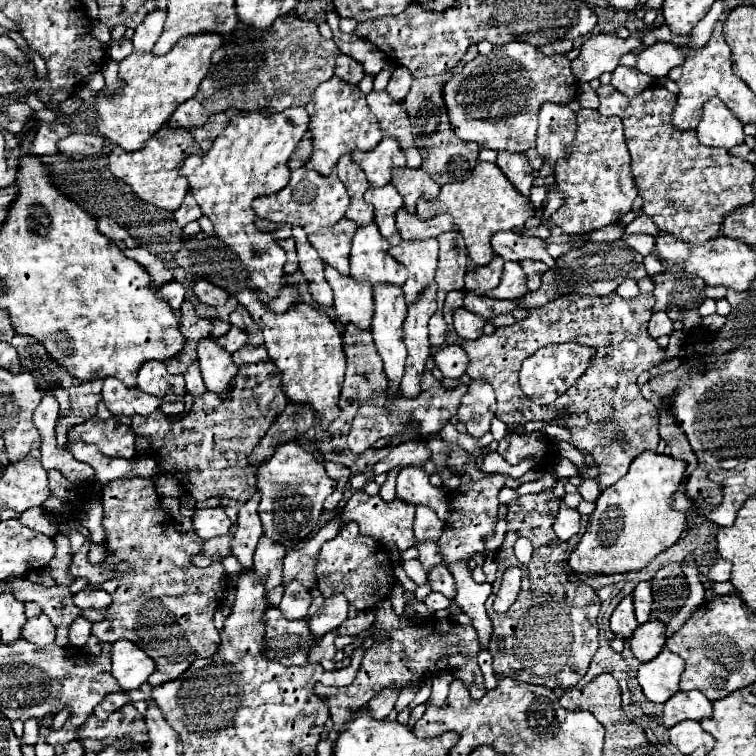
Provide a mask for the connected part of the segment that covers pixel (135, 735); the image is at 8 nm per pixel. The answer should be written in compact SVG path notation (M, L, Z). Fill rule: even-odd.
M124 705L122 709L114 711L106 721L98 721L94 715L82 725L80 743L86 751L100 753L104 747L114 743L116 739L134 739L142 745L148 743L146 739L146 723L136 711L134 705Z

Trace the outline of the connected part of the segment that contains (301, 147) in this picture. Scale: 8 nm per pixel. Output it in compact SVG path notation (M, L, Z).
M303 138L299 143L298 147L294 151L294 153L290 156L288 161L288 166L290 170L296 170L292 167L292 161L294 162L297 159L301 159L303 161L307 161L310 158L313 149L312 138Z

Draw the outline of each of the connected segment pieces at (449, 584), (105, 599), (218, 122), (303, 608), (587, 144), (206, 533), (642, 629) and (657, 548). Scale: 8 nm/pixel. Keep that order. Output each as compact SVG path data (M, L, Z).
M442 563L442 565L434 567L432 573L428 575L428 585L432 587L432 591L438 591L444 597L452 599L452 597L456 597L456 583L452 581L450 575L452 573L448 573L448 567Z
M90 587L86 591L80 591L78 595L74 595L74 603L80 607L80 609L86 609L86 607L108 607L112 603L112 595L98 589L98 587Z
M216 113L216 115L212 115L212 117L210 117L210 121L208 121L204 127L190 129L190 133L194 135L194 139L198 141L198 145L202 147L202 151L204 151L204 153L212 147L214 139L224 131L224 125L226 125L228 121L230 121L230 117L228 117L228 115L224 115L224 113Z
M292 581L286 591L284 591L284 597L278 605L278 609L282 611L282 615L290 621L296 621L296 619L306 619L308 617L308 609L310 609L310 603L312 603L312 597L308 593L308 589L304 589L300 583Z
M594 109L578 111L576 141L572 153L556 165L558 189L562 193L562 207L552 215L552 223L564 233L590 233L616 223L632 209L638 197L638 187L630 171L630 153L624 141L624 127L620 117L604 117Z
M222 507L214 509L198 509L192 517L192 529L196 529L200 539L212 539L218 535L226 535L230 529L230 519L226 517Z
M648 621L634 631L630 639L630 649L638 661L646 663L652 661L664 649L664 641L666 641L666 625L660 621Z
M648 451L636 457L630 465L630 471L618 483L614 483L604 493L600 493L596 501L596 509L590 515L590 523L586 525L582 539L576 545L576 551L570 553L568 565L572 573L576 575L614 575L614 573L638 571L638 569L644 569L656 555L670 549L680 539L680 535L686 531L686 515L670 507L672 495L682 483L684 471L686 471L684 461L676 461L666 455Z

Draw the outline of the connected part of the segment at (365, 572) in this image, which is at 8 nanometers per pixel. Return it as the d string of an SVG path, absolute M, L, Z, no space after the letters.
M350 521L342 527L338 537L322 545L316 561L316 583L324 597L342 593L356 611L370 611L376 609L382 599L388 599L392 587L396 585L396 577L386 549L374 537L360 535L358 525Z

